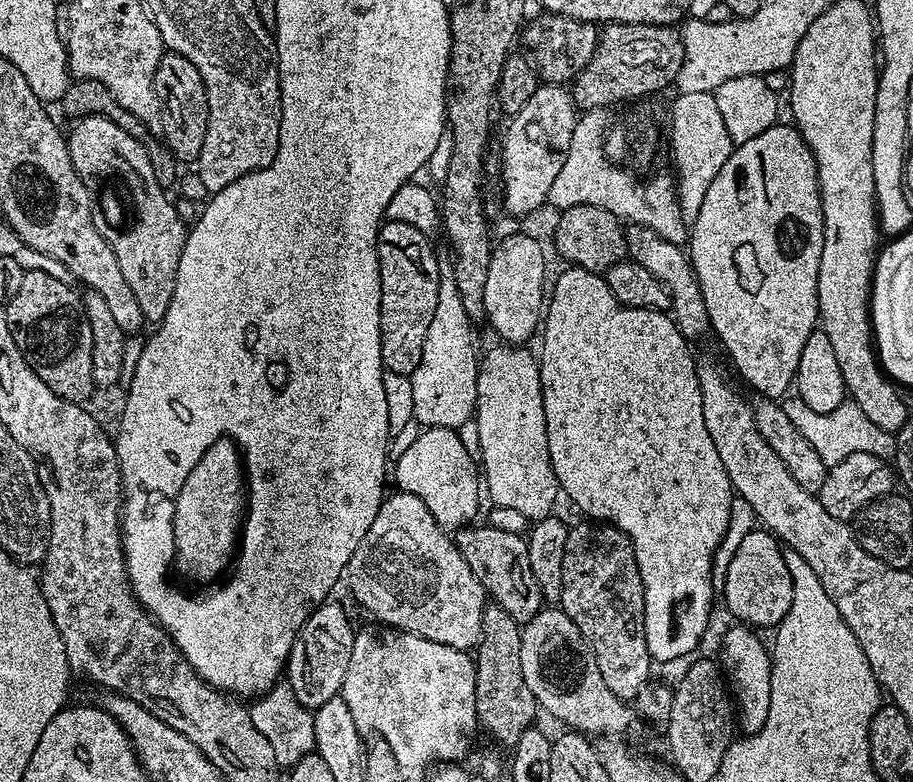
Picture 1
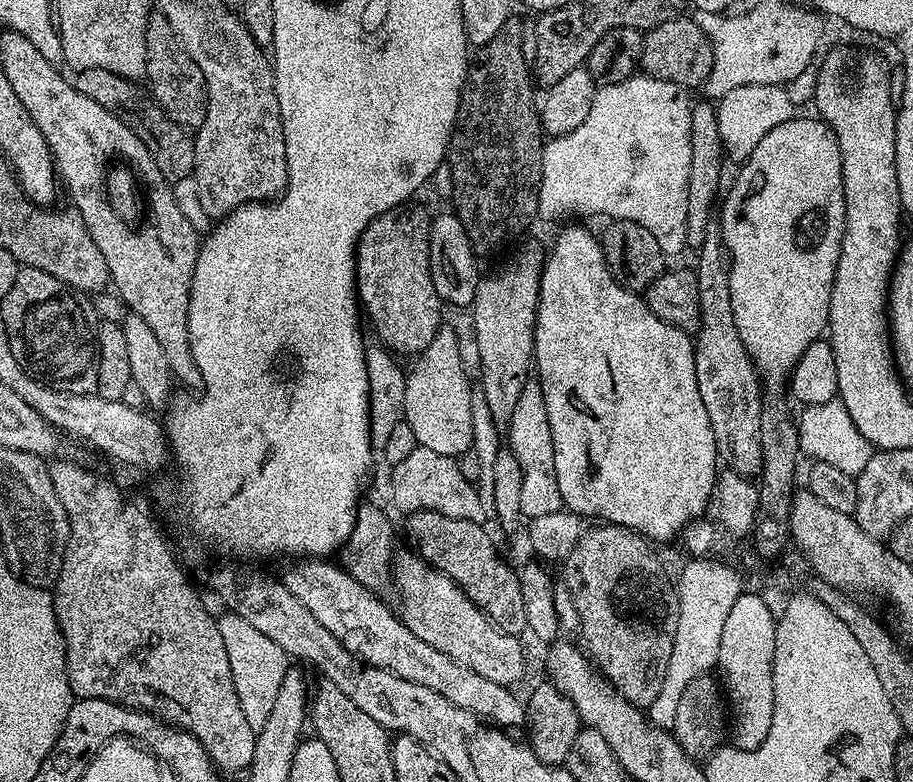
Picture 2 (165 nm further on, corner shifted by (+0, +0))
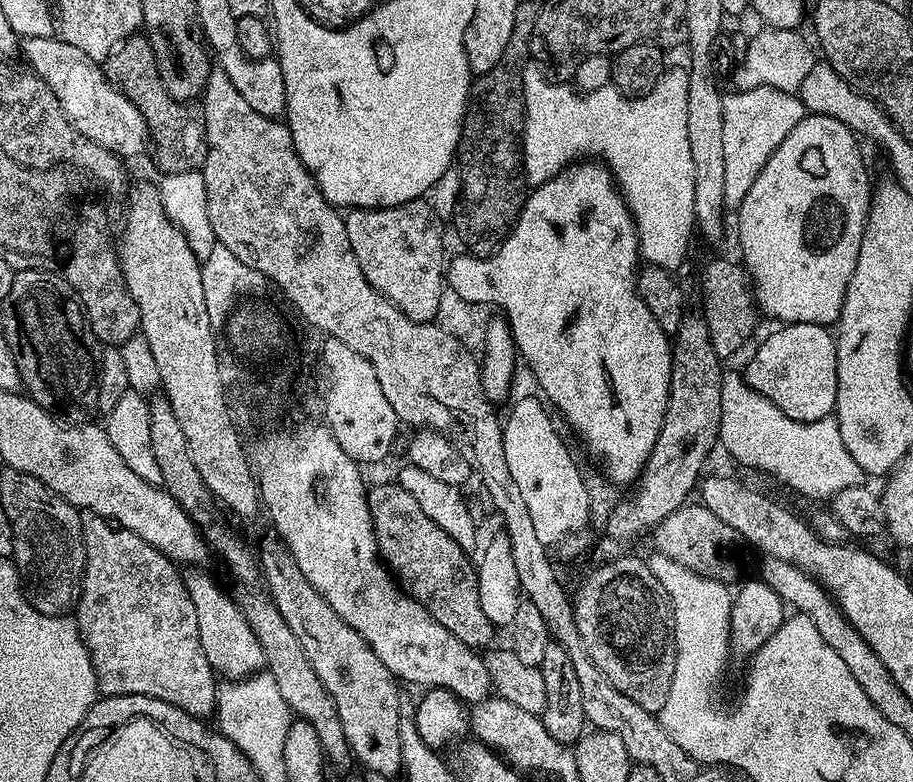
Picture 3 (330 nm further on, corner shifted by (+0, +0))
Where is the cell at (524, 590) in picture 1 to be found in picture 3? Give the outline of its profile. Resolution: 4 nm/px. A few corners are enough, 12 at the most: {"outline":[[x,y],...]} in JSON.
{"outline":[[397,482],[366,493],[376,547],[404,591],[477,650],[469,553]]}

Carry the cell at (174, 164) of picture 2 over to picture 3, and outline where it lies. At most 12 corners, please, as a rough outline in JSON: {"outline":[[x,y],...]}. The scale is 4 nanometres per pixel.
{"outline":[[147,35],[102,68],[148,127],[164,174],[204,167],[204,118],[165,94]]}

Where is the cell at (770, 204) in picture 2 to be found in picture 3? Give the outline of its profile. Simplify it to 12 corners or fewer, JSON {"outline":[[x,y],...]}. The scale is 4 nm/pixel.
{"outline":[[806,114],[738,218],[759,311],[840,319],[874,180]]}

